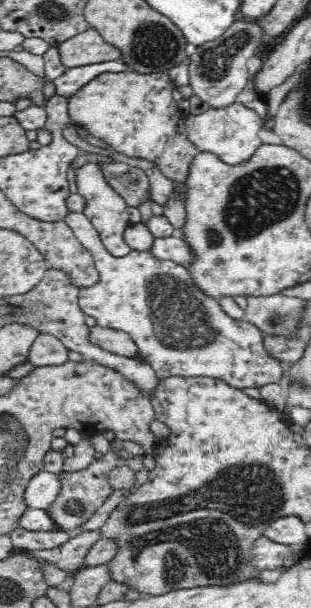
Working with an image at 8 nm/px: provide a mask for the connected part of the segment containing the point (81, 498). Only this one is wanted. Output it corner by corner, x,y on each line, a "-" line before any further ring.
115,438
111,443
111,451
104,455
97,455
96,460
92,461
81,471
61,471
58,473
61,487
56,500
48,507
49,517
54,521
59,529
76,533
78,527
84,524
97,509
109,499
113,492
109,482
109,472
115,466
125,465
125,461
135,456
145,456
145,450
137,441

